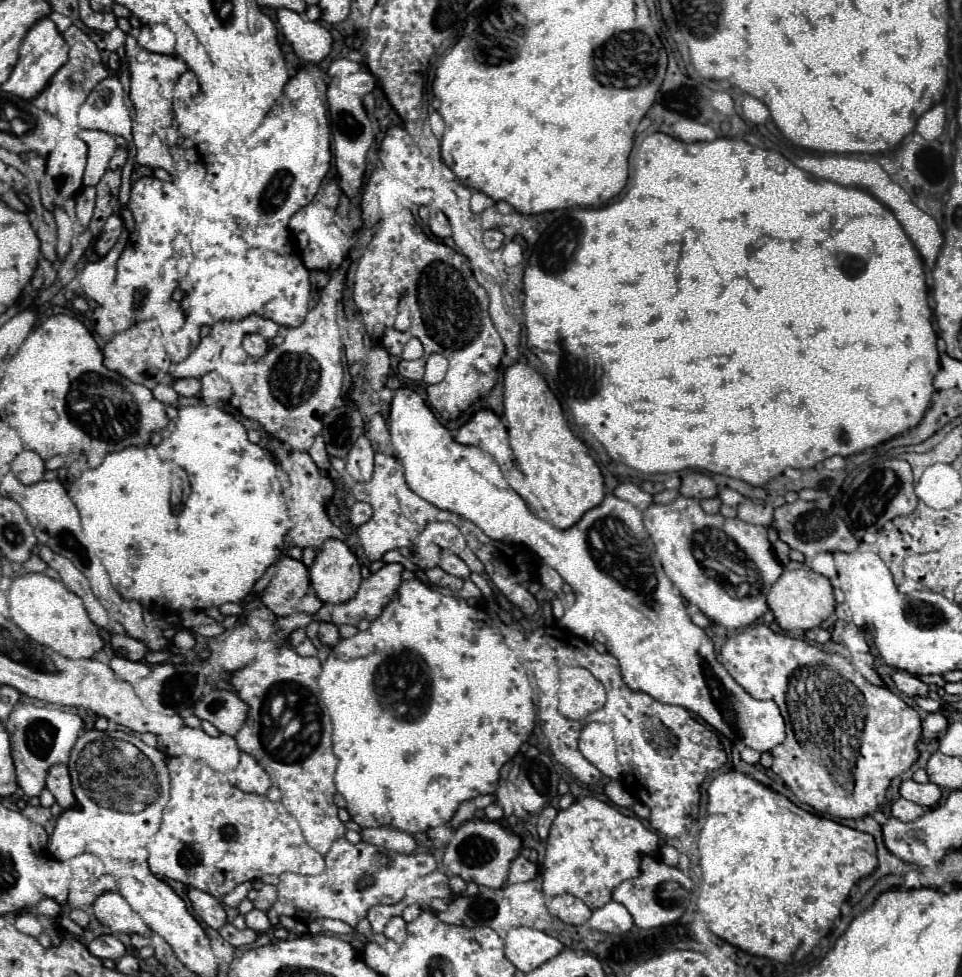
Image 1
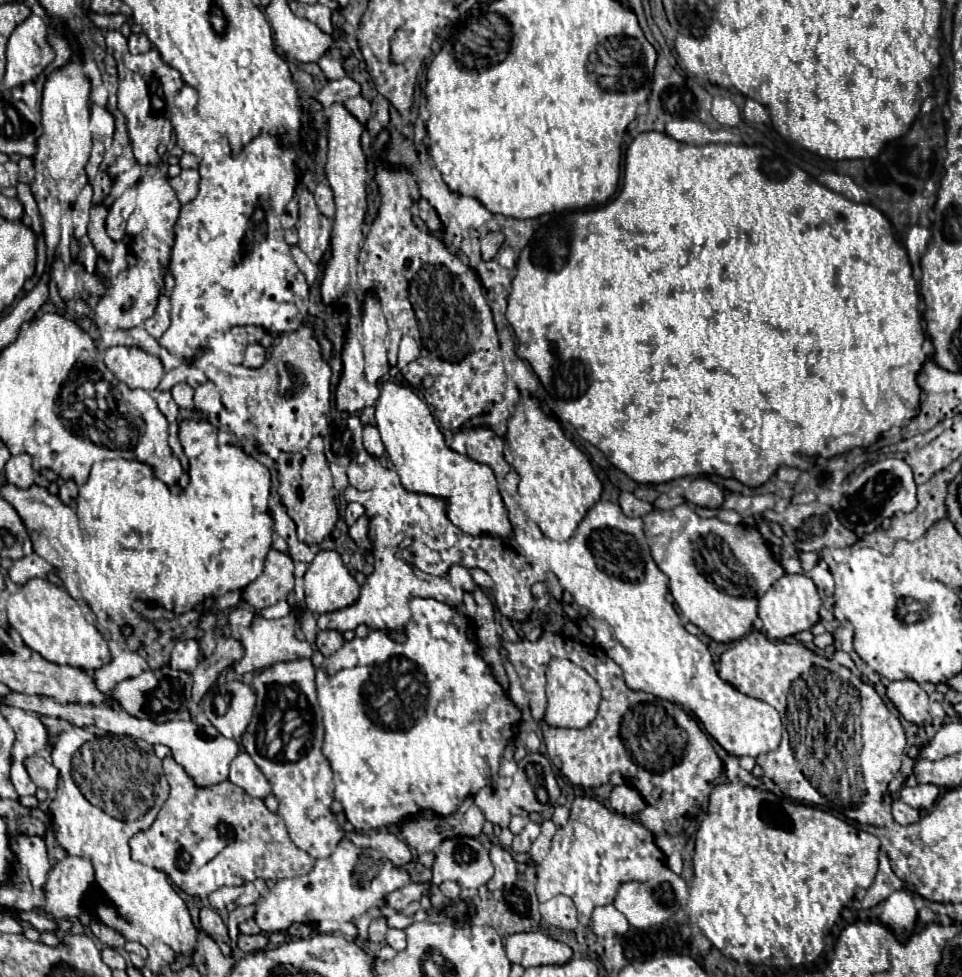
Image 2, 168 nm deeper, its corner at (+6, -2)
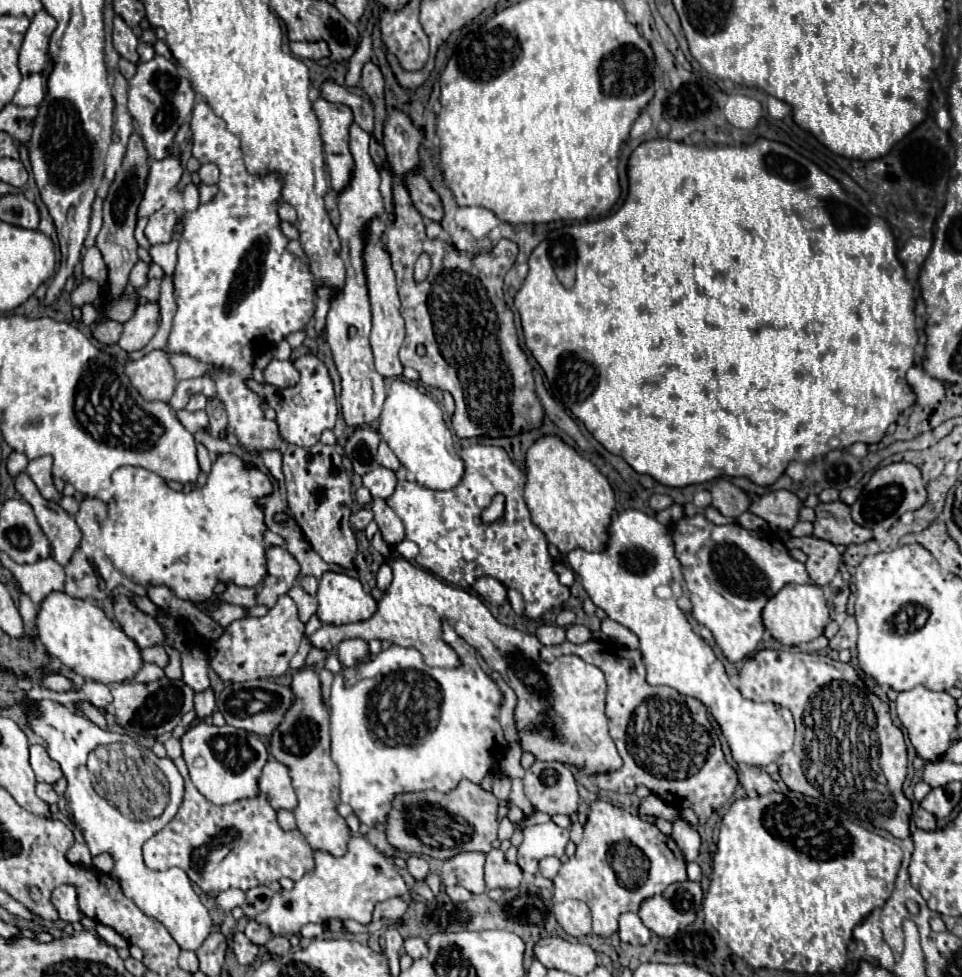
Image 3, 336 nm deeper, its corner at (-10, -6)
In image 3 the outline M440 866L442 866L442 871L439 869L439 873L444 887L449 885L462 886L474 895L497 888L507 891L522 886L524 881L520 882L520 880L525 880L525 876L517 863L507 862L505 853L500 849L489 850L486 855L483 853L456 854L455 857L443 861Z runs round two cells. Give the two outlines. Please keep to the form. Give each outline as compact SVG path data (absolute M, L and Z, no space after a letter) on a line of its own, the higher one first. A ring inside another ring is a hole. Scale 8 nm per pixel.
M500 849L489 850L484 861L484 881L490 889L508 889L522 886L525 876L517 863L507 862L505 853Z
M460 853L449 860L443 861L442 871L439 869L444 887L458 885L477 895L487 891L484 881L483 853Z

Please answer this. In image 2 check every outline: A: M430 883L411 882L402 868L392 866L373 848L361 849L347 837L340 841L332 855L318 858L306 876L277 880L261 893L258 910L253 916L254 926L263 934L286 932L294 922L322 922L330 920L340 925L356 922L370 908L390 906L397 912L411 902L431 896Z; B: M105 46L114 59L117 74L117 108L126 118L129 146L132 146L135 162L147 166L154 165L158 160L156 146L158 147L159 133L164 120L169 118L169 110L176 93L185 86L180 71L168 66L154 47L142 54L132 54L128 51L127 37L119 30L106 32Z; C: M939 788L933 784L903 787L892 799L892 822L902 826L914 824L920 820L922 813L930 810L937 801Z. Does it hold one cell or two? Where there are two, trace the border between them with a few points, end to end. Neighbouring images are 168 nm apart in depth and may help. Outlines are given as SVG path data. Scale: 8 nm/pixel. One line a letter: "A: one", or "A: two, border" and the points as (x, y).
A: two, border (410, 880), (408, 883), (390, 892), (385, 898), (385, 904)
B: one
C: two, border (897, 797), (910, 806), (922, 812)

